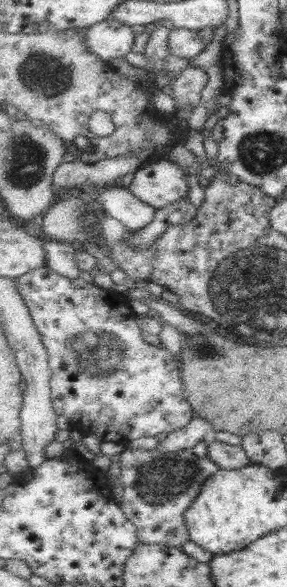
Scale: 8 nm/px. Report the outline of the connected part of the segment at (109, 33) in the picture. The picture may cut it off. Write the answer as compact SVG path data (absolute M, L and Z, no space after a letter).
M110 17L87 28L83 38L89 51L111 62L132 51L135 35L130 25Z

